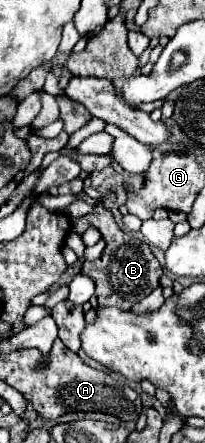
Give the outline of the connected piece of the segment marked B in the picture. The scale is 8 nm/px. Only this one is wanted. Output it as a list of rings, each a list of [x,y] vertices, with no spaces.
[[[96,205],[94,215],[72,218],[71,223],[72,232],[80,235],[90,225],[96,225],[100,229],[104,241],[106,241],[106,249],[104,249],[102,257],[96,259],[96,261],[86,261],[82,265],[82,273],[92,277],[92,281],[96,283],[96,297],[98,297],[100,307],[116,307],[120,311],[130,311],[134,303],[138,303],[140,299],[150,295],[160,285],[160,277],[164,273],[162,273],[160,263],[152,255],[148,243],[120,231],[120,227],[116,225],[112,213],[104,205]]]

